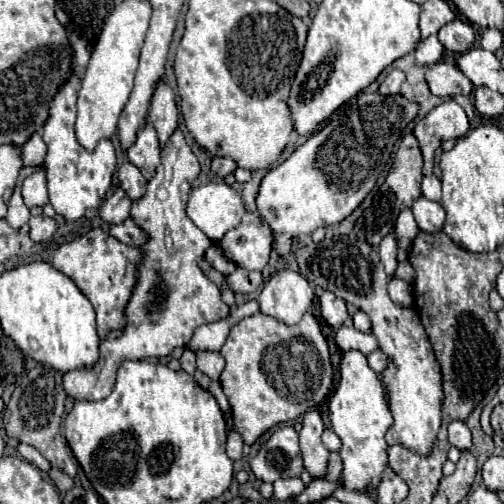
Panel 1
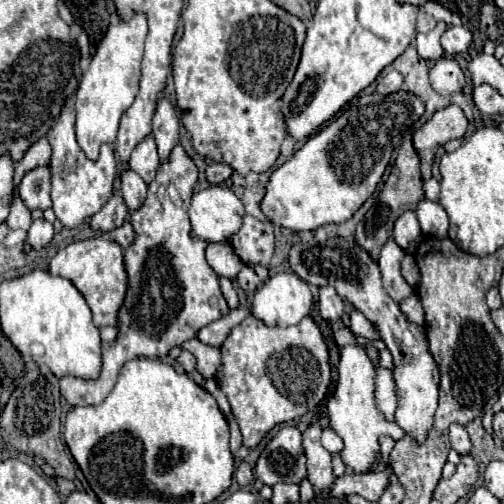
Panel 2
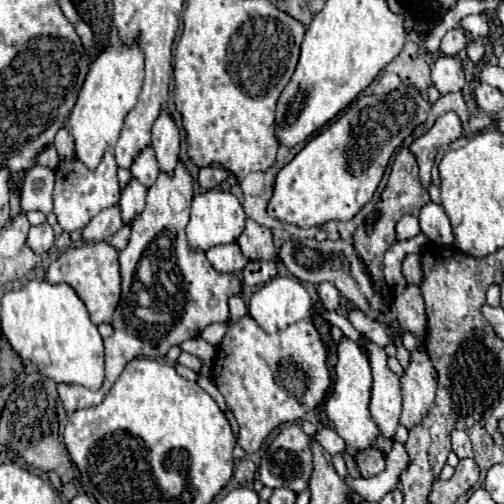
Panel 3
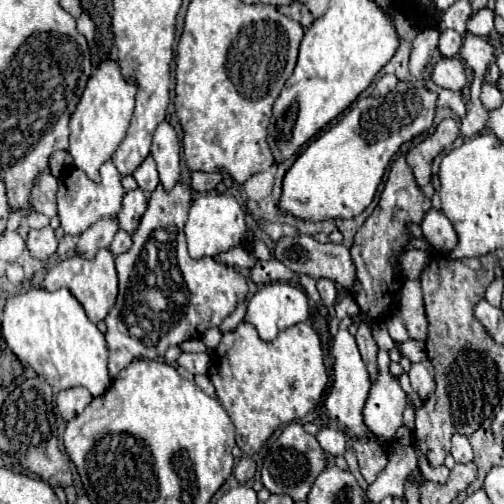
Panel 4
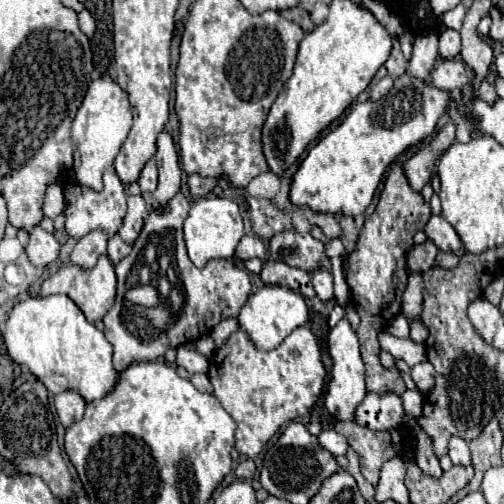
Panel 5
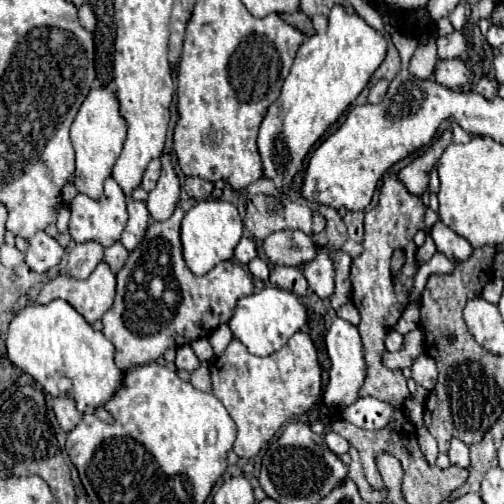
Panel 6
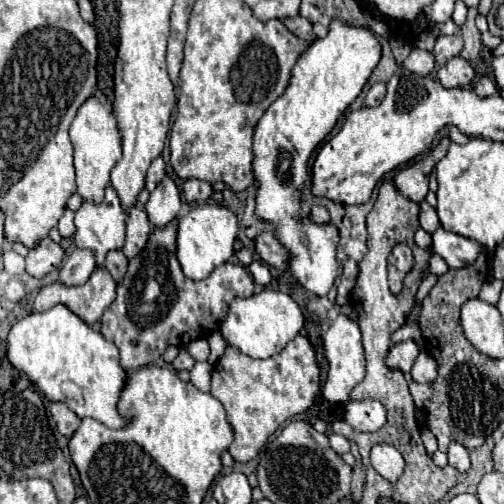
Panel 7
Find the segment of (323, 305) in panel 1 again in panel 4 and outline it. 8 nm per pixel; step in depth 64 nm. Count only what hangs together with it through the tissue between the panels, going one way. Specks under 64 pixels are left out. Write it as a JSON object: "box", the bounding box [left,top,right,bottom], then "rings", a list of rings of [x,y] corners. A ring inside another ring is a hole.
{"box":[316,278,338,306],"rings":[[[320,278],[320,280],[316,280],[316,288],[318,288],[318,292],[320,292],[322,302],[324,302],[326,306],[334,306],[336,296],[338,296],[334,282],[328,280],[328,278]]]}

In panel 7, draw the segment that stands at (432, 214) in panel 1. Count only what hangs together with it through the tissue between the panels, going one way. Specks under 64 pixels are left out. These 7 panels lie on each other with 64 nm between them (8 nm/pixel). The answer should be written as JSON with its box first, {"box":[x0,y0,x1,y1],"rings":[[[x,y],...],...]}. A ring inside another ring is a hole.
{"box":[432,228,484,270],"rings":[[[438,228],[432,234],[432,238],[434,238],[432,242],[434,254],[438,254],[448,264],[448,268],[454,268],[454,270],[474,264],[478,254],[484,250],[484,246],[478,244],[476,240],[464,238],[454,232],[446,232],[444,228]]]}

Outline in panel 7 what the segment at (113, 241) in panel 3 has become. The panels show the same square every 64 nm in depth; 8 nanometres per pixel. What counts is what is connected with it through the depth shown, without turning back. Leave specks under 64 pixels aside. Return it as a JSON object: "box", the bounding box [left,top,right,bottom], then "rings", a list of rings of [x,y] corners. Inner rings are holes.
{"box":[106,252,128,284],"rings":[[[110,252],[108,254],[108,264],[106,264],[106,270],[110,272],[110,276],[116,280],[116,284],[122,282],[124,274],[126,274],[126,268],[128,268],[128,260],[126,256],[120,252]]]}

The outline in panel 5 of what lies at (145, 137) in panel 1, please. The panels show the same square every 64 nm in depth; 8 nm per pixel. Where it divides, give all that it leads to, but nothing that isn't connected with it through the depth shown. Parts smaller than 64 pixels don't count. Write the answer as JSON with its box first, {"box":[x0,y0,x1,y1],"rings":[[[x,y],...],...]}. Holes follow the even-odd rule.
{"box":[138,162,158,194],"rings":[[[148,162],[144,166],[138,184],[140,184],[144,194],[150,194],[150,192],[156,190],[156,186],[158,186],[158,168],[156,168],[156,162]]]}

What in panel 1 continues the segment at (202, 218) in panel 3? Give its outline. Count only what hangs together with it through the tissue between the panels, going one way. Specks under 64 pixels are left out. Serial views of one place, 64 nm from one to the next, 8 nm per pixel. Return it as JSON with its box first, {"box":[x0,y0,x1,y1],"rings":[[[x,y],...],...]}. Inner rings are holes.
{"box":[186,182,246,242],"rings":[[[210,182],[190,192],[186,214],[188,218],[212,240],[220,242],[222,236],[236,228],[246,212],[242,196],[224,182]]]}

